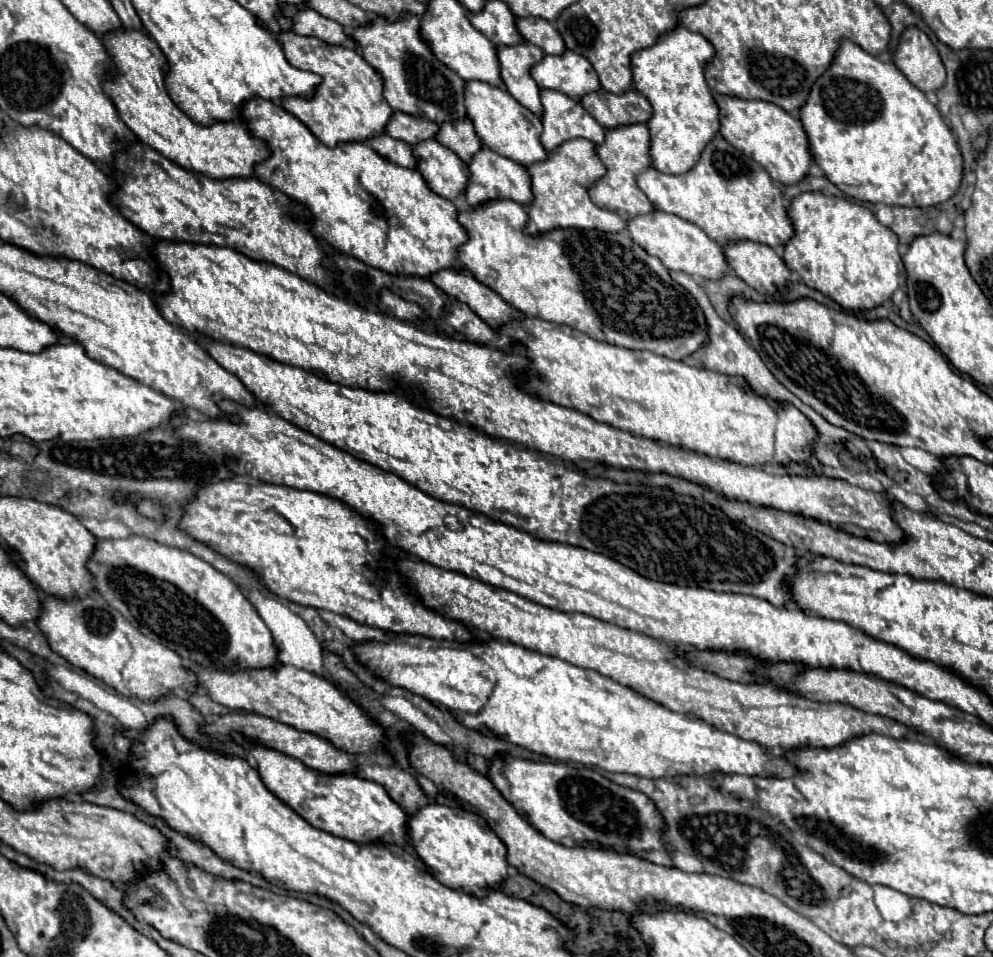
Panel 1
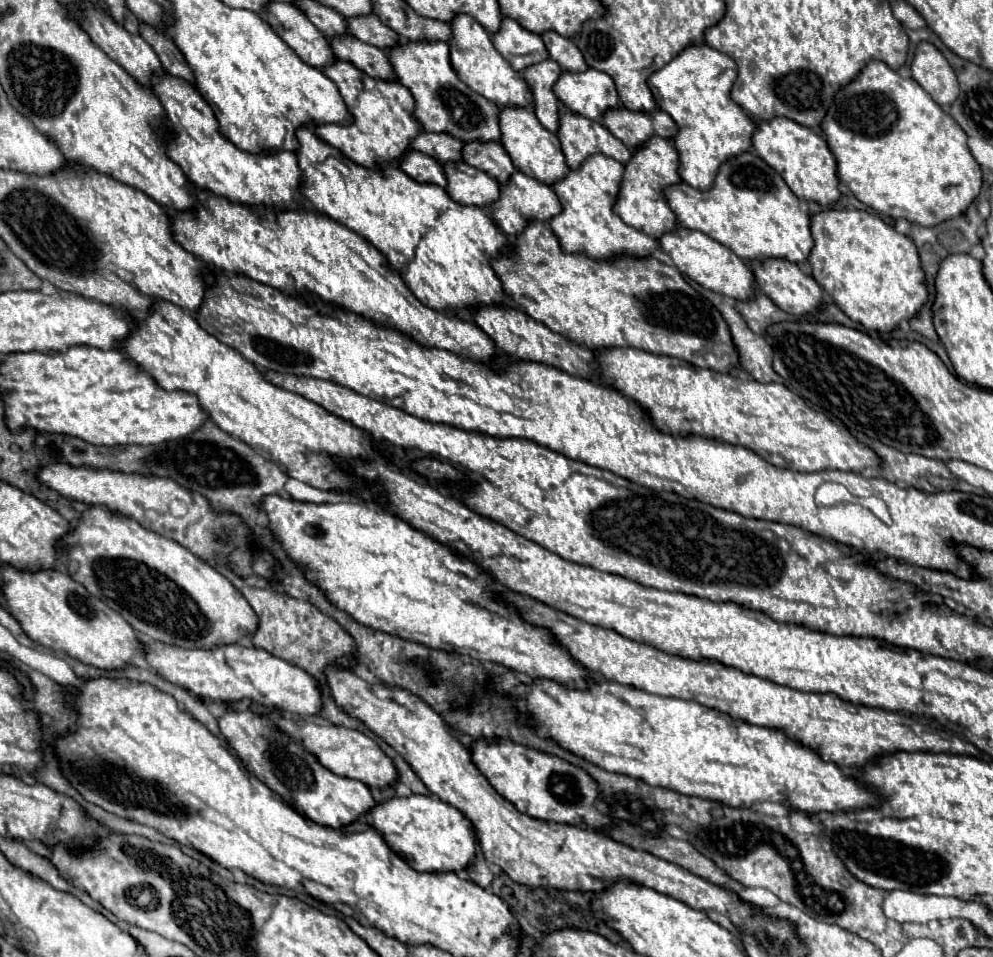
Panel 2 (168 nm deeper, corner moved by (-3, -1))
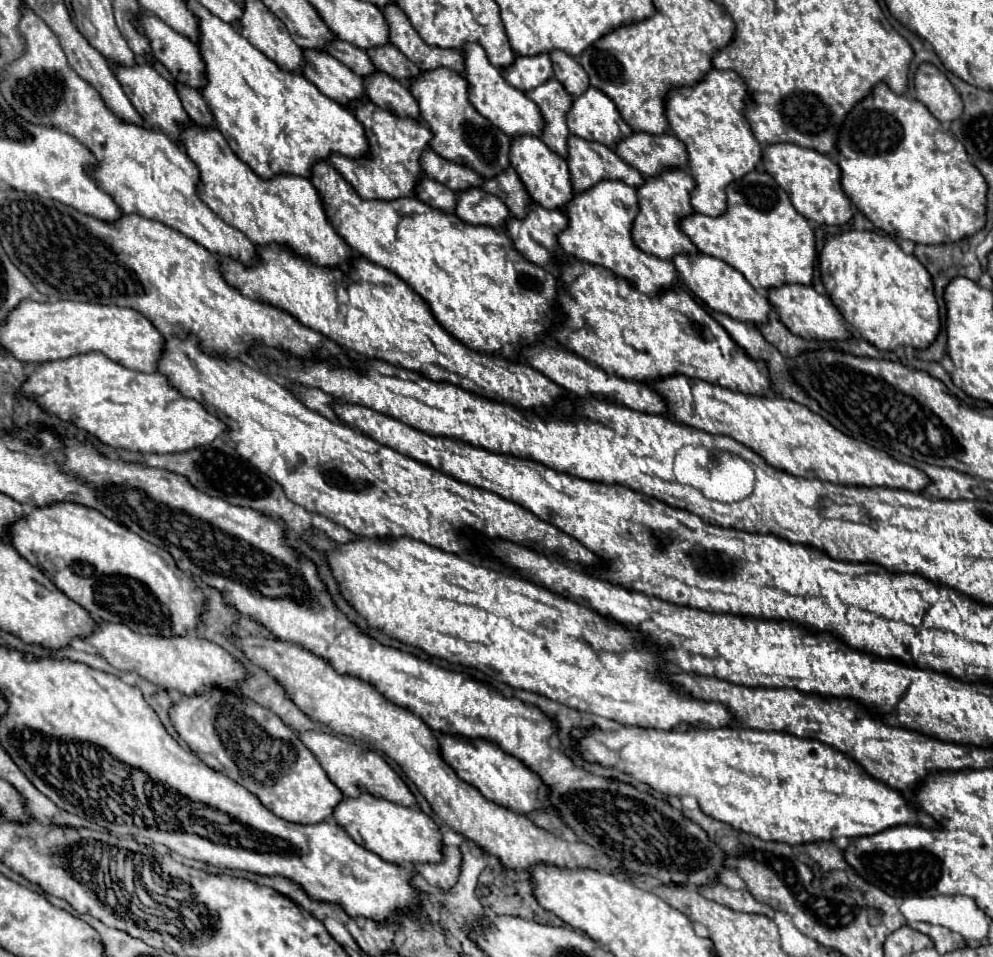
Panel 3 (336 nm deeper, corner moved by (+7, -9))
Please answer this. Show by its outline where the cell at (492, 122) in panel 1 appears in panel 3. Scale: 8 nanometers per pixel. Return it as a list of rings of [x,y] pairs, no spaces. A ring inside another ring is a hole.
[[[535,135],[513,137],[513,149],[509,149],[509,161],[511,167],[517,171],[519,179],[523,181],[531,199],[543,205],[545,209],[561,209],[573,197],[573,187],[569,181],[569,169],[565,165],[565,159],[555,151],[551,151],[539,137]]]

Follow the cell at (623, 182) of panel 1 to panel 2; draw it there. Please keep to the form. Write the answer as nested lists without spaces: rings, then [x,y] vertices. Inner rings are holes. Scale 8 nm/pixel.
[[[653,137],[647,141],[647,145],[639,147],[633,153],[631,161],[625,165],[625,175],[615,203],[615,213],[637,231],[643,231],[653,239],[659,239],[663,233],[675,231],[679,227],[675,213],[671,211],[667,199],[663,197],[663,189],[677,183],[681,183],[677,149],[673,147],[671,141],[663,137]]]

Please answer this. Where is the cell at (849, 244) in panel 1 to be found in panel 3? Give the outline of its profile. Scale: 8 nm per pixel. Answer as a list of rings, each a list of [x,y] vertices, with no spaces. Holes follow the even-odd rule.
[[[849,229],[833,235],[825,241],[819,253],[819,273],[827,295],[839,309],[843,319],[859,333],[865,341],[877,349],[895,349],[899,345],[911,345],[915,349],[929,347],[939,331],[939,307],[933,295],[933,281],[927,269],[917,261],[915,255],[907,255],[887,235],[873,231]]]

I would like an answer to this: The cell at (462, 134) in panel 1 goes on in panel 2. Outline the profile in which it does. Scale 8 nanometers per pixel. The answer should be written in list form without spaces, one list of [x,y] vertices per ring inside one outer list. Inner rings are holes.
[[[475,141],[475,145],[465,145],[463,159],[465,163],[497,179],[501,185],[505,185],[509,177],[517,171],[501,145],[479,145],[479,141]]]

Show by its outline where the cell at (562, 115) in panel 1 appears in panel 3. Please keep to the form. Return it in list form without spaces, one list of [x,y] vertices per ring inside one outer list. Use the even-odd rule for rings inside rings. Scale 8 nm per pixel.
[[[577,135],[567,139],[567,165],[577,193],[593,187],[603,179],[619,179],[631,187],[643,181],[643,175],[637,173],[629,163],[615,155],[615,151],[597,141],[585,141]]]

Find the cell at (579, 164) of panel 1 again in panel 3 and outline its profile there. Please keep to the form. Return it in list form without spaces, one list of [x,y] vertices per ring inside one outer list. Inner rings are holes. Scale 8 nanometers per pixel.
[[[603,179],[591,189],[575,193],[573,199],[561,207],[561,211],[567,215],[569,225],[557,235],[557,241],[567,255],[575,255],[585,263],[601,265],[613,271],[617,277],[633,283],[645,295],[655,295],[657,291],[669,287],[677,277],[671,261],[643,253],[633,245],[631,223],[637,215],[637,195],[627,183]]]

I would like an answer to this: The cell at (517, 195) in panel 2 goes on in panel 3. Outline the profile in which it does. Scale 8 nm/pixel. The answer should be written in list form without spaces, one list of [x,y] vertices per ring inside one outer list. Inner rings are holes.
[[[533,201],[525,219],[509,217],[503,227],[513,241],[513,247],[527,261],[535,265],[549,265],[559,251],[557,233],[561,233],[565,225],[565,215],[559,209],[545,209]]]

